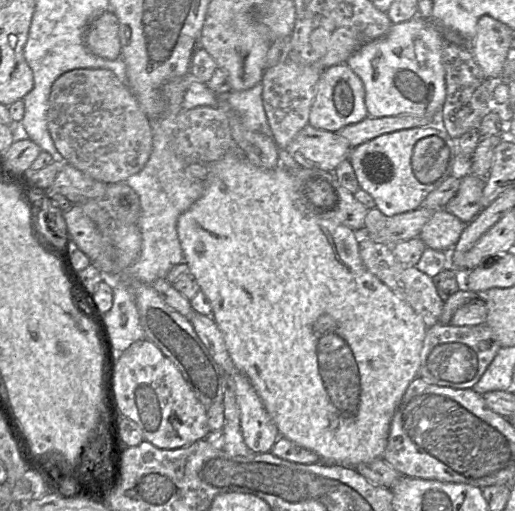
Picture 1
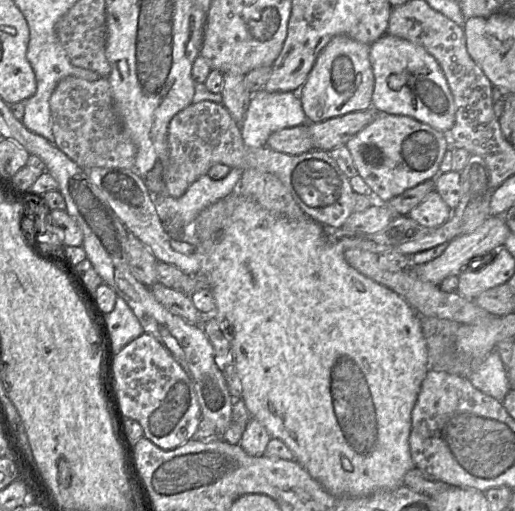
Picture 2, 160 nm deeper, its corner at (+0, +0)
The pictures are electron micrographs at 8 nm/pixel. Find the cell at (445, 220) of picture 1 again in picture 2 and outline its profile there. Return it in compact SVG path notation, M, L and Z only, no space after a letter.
M436 190L429 192L422 202L408 214L418 224L429 228L441 226L451 215L452 210L442 200Z

